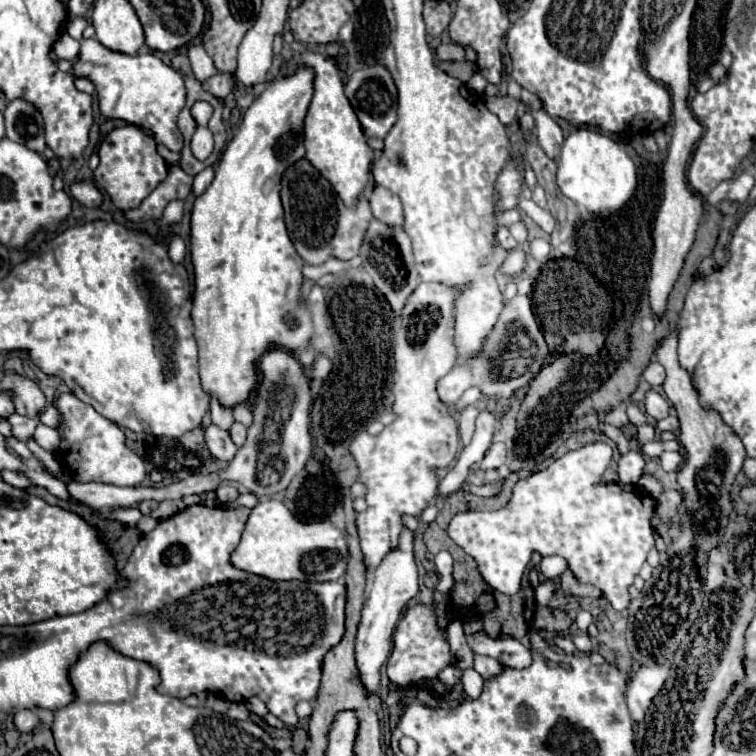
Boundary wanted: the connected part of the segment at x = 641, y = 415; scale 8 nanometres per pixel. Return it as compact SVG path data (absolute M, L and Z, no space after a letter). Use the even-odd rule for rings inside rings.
M635 401L629 403L629 407L627 407L627 415L629 415L629 421L631 421L633 425L637 425L637 427L643 425L645 419L647 419L647 417L645 417L645 411L643 411Z

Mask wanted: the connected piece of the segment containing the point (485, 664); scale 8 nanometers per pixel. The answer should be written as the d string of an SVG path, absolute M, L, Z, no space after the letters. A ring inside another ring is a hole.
M475 653L475 655L473 655L473 669L475 669L477 673L481 673L481 675L483 675L483 679L489 679L489 677L493 677L493 675L501 673L503 665L501 665L499 661L491 659L491 657L477 655L477 653Z

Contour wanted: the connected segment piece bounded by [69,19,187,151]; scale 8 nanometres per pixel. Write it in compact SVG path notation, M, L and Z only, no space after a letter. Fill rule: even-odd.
M79 19L71 21L69 35L81 43L79 61L73 65L73 75L89 77L95 83L101 113L105 117L123 119L131 125L149 129L159 145L165 145L171 151L181 151L183 138L177 128L177 115L181 113L181 107L185 107L187 99L183 75L151 53L127 55L103 47L97 39L83 39L83 29L85 27L79 27Z

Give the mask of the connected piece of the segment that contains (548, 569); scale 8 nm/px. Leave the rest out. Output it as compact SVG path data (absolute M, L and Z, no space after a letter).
M543 557L539 563L539 573L547 579L557 579L567 569L563 557Z

